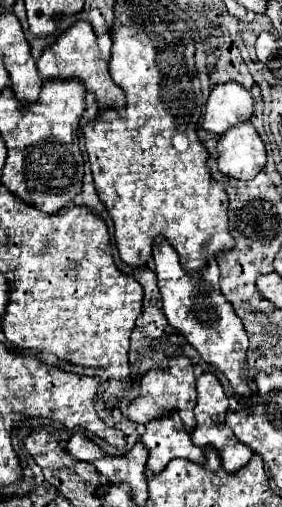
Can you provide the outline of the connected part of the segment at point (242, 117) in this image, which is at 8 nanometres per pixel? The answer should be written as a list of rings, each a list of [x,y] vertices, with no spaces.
[[[227,82],[215,86],[215,90],[207,100],[201,126],[207,132],[225,134],[229,128],[247,122],[253,114],[253,108],[255,100],[251,92],[245,90],[241,84]]]

